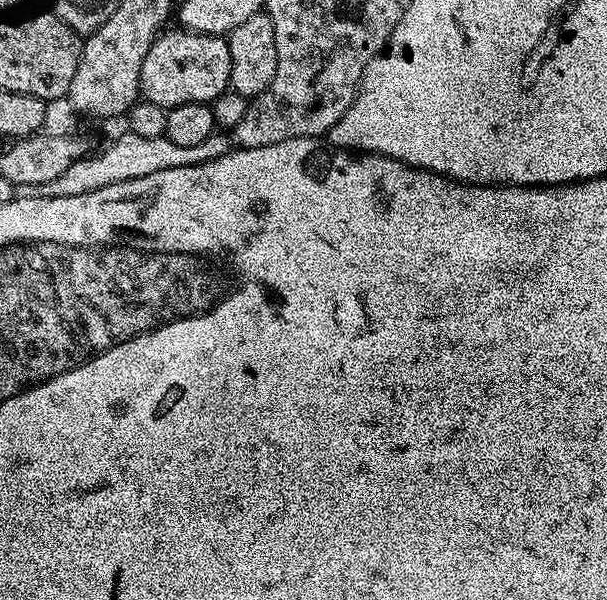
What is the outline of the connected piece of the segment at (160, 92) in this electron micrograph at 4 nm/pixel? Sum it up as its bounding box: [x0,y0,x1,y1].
[138,29,232,108]

